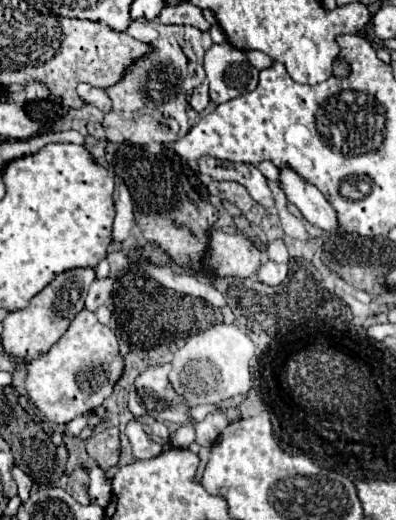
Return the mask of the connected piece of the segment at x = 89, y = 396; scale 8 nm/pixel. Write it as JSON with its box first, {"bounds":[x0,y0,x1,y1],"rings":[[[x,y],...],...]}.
{"bounds":[25,308,125,424],"rings":[[[83,308],[49,352],[27,362],[25,388],[37,410],[55,424],[69,424],[73,418],[93,414],[111,396],[115,384],[121,380],[125,360],[119,352],[115,332],[101,324],[91,310]]]}

